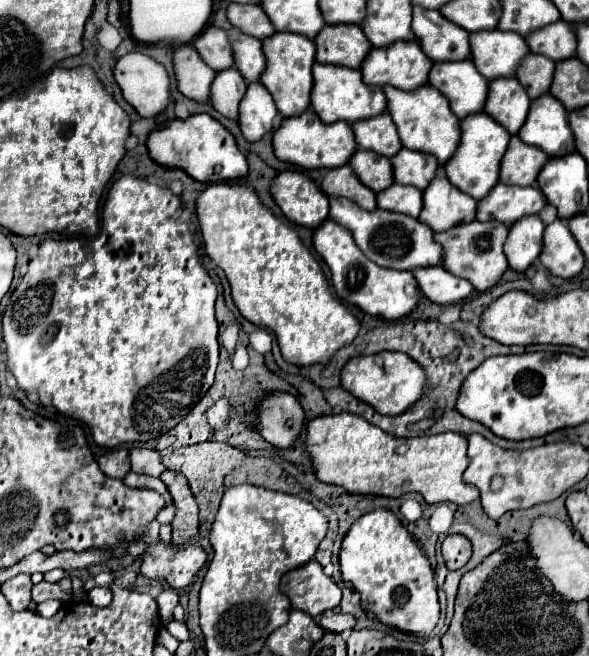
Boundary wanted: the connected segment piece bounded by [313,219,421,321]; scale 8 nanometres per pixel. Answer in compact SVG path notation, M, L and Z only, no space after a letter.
M327 219L325 223L321 223L321 227L315 229L313 245L315 245L315 251L327 263L327 267L331 269L331 281L333 281L335 293L345 303L357 305L365 313L385 319L385 321L403 319L405 315L409 315L417 309L419 299L421 299L421 291L419 291L419 285L417 285L413 273L385 269L385 267L379 267L373 261L369 261L361 253L361 249L353 243L353 237L345 227Z

